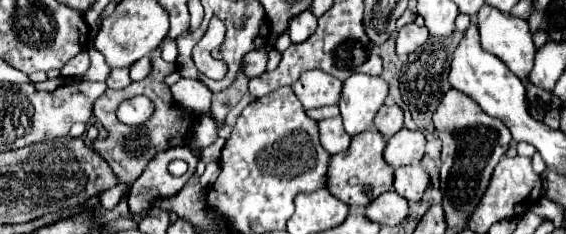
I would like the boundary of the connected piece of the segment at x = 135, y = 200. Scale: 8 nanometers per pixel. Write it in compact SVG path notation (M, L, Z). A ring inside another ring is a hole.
M175 146L167 148L155 154L155 158L147 164L145 172L135 180L135 184L129 190L129 208L131 212L145 212L151 208L153 198L167 198L175 196L187 180L195 174L199 158L193 154L187 146ZM175 158L181 158L189 164L189 170L183 176L171 176L167 170L167 164Z

